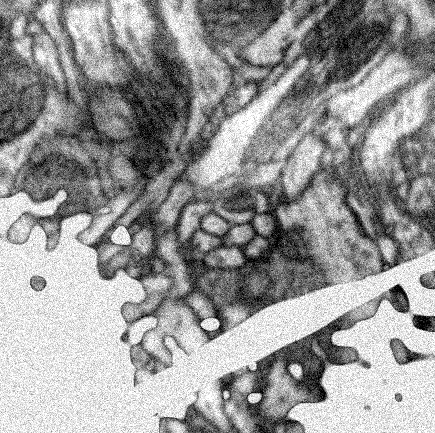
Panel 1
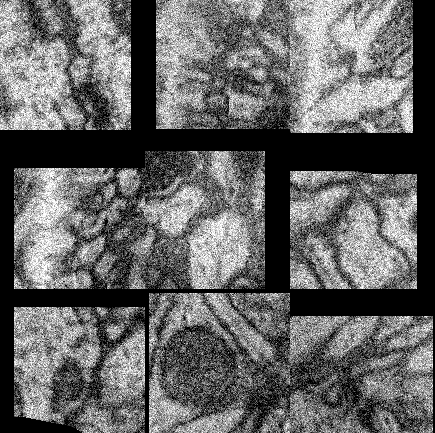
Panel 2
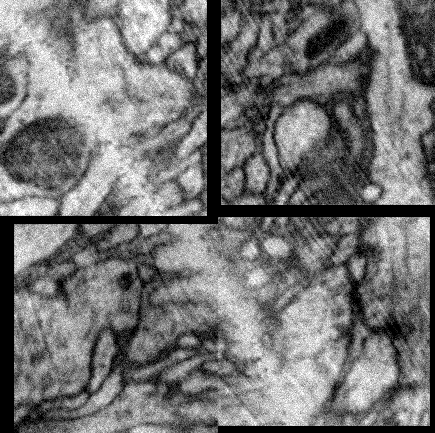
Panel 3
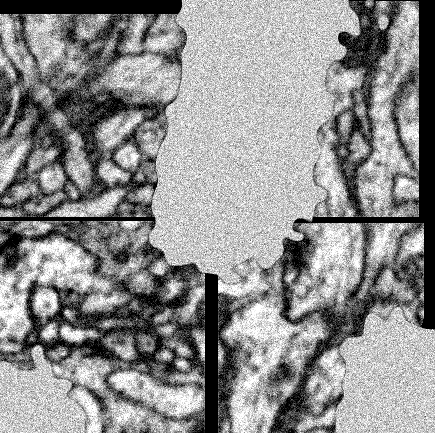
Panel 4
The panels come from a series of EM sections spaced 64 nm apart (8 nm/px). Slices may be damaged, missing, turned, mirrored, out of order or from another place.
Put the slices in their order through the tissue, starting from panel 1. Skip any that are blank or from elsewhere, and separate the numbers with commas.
1, 2, 4, 3

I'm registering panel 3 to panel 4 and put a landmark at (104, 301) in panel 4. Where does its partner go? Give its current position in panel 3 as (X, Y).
(160, 333)

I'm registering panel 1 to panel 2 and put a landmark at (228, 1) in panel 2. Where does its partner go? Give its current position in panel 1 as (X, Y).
(214, 299)

